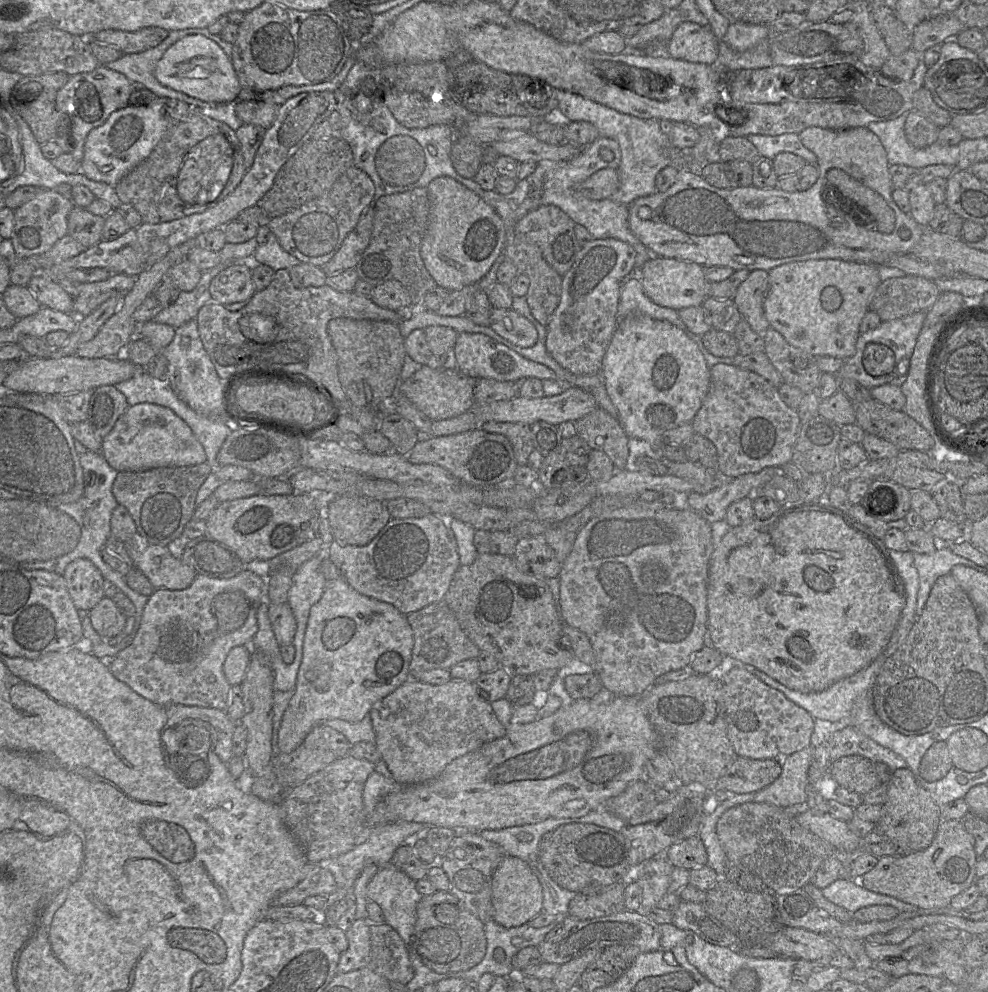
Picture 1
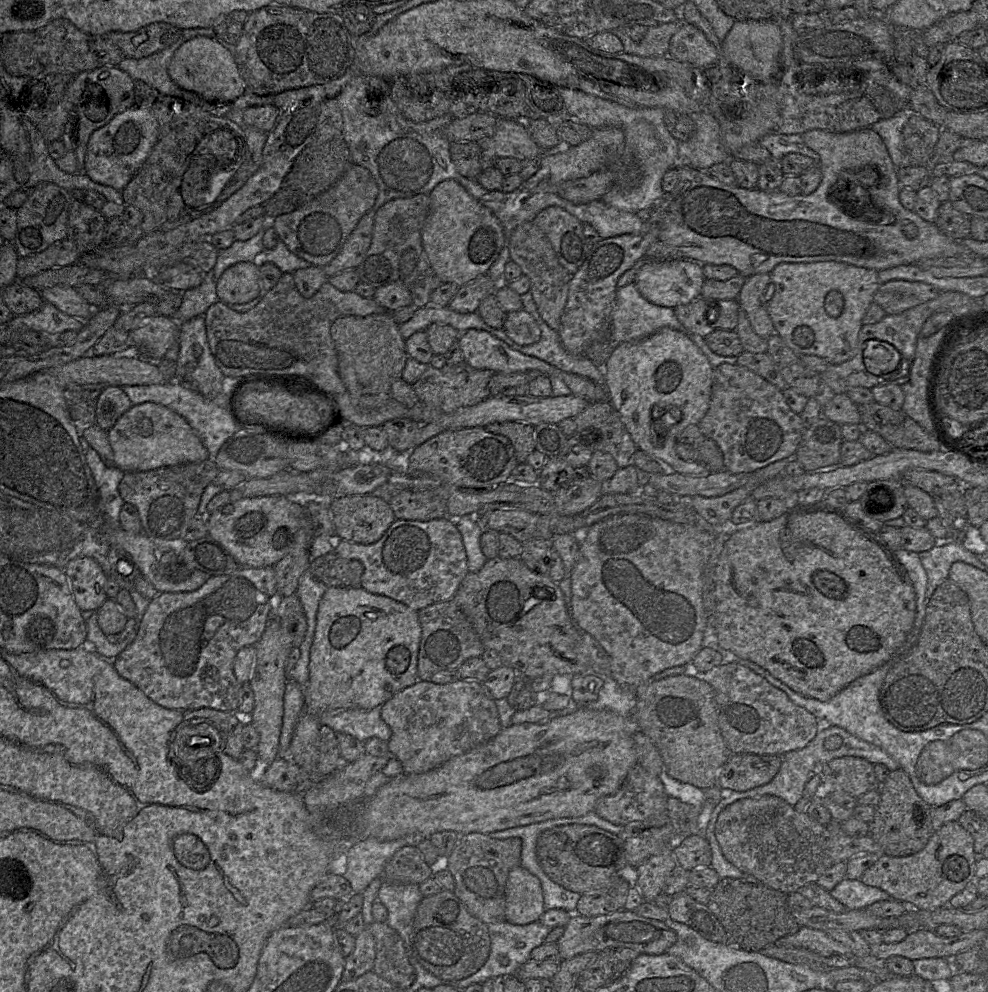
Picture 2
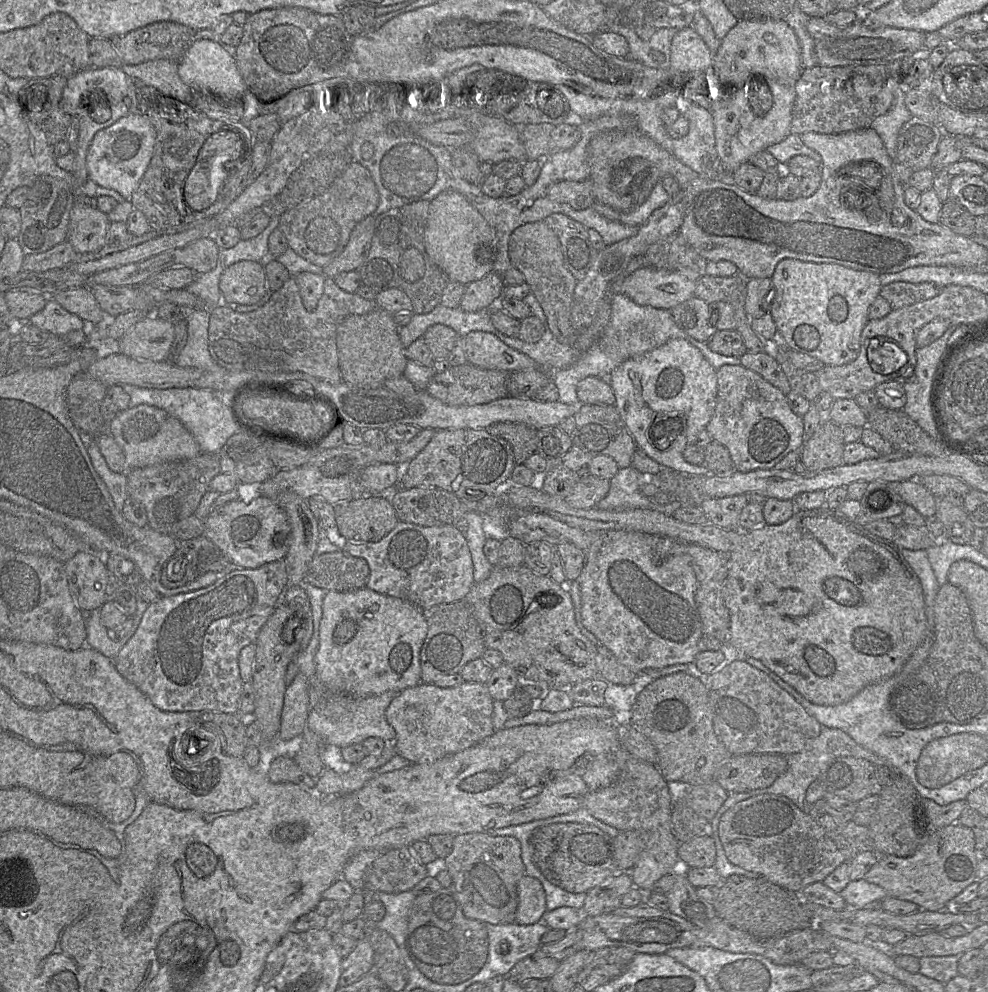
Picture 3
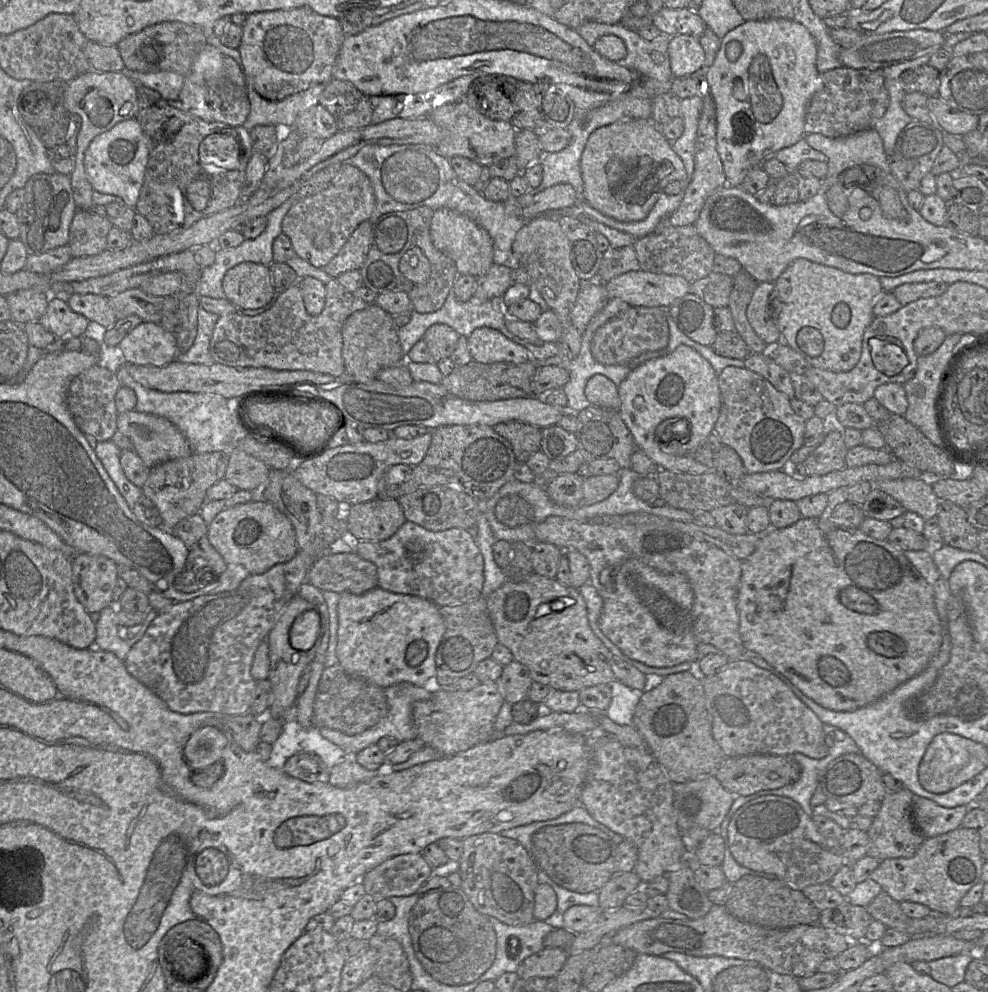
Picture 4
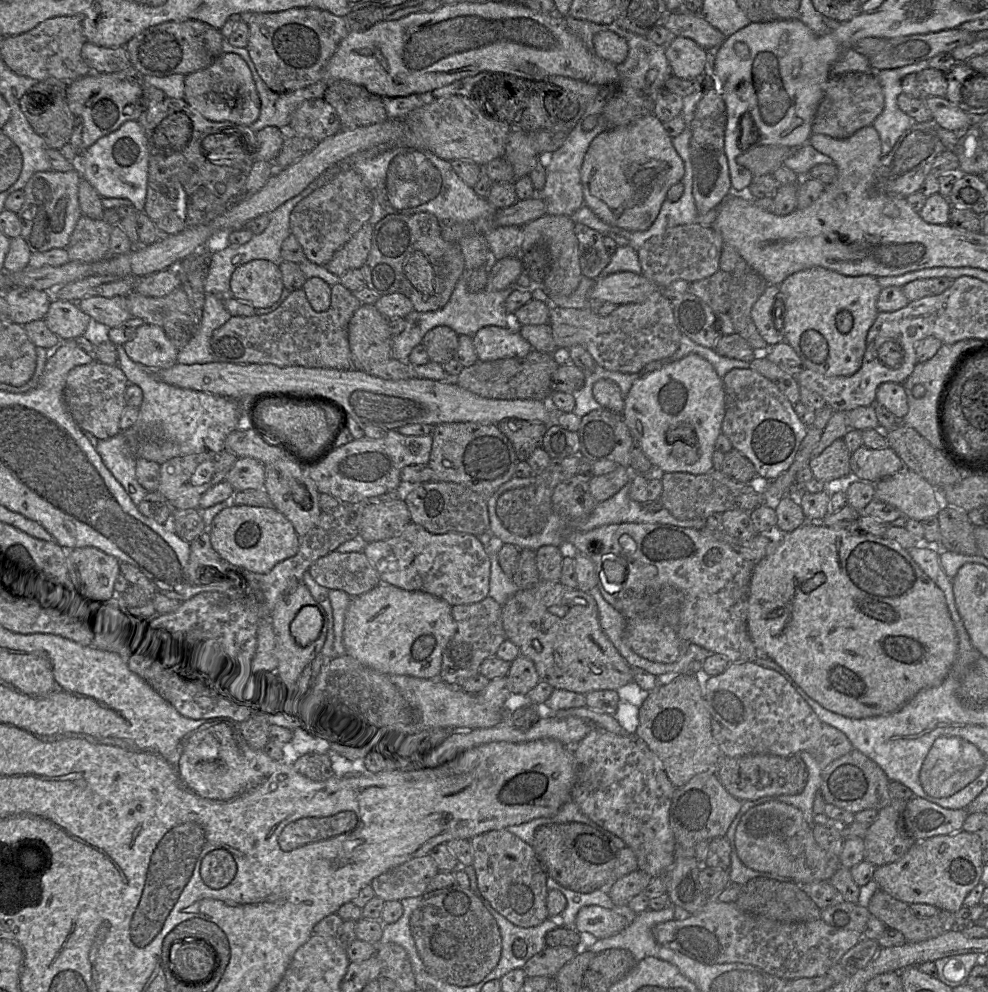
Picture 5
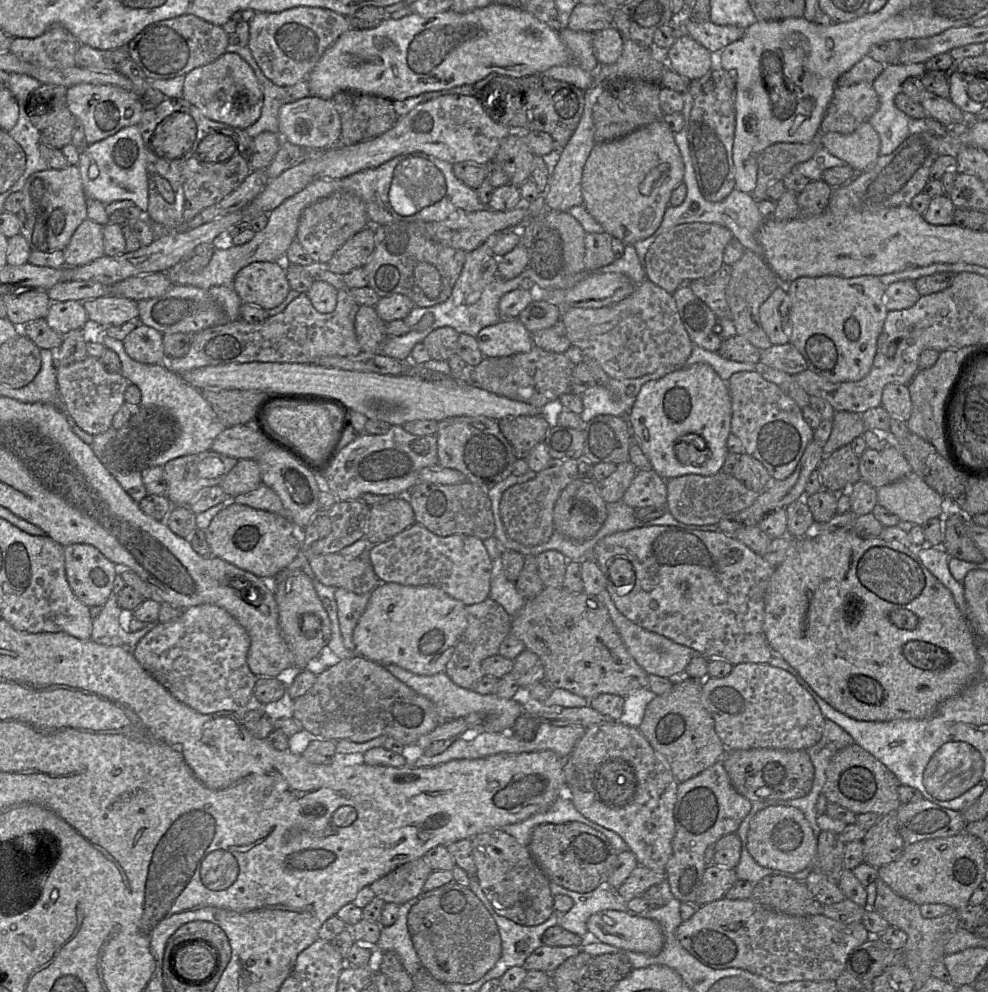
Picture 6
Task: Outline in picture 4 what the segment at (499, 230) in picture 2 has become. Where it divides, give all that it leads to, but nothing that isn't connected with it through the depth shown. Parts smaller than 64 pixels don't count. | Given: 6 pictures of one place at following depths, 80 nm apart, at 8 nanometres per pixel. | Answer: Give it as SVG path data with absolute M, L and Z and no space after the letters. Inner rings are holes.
M446 208L433 212L430 226L433 245L451 258L459 275L482 277L493 262L493 241L488 232L467 216Z

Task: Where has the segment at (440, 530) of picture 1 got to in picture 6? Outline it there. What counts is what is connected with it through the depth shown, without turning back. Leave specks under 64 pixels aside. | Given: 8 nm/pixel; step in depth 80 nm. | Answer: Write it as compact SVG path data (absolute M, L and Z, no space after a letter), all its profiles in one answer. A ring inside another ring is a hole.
M415 522L393 538L373 545L369 563L380 583L436 586L465 605L477 604L489 597L492 560L483 541L474 536L441 537Z

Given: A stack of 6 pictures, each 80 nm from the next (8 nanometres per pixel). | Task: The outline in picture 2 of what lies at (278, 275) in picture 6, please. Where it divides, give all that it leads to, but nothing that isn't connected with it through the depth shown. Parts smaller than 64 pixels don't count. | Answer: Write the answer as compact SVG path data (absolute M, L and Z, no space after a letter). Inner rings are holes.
M259 261L239 262L219 278L216 285L219 301L231 304L247 303L261 294Z

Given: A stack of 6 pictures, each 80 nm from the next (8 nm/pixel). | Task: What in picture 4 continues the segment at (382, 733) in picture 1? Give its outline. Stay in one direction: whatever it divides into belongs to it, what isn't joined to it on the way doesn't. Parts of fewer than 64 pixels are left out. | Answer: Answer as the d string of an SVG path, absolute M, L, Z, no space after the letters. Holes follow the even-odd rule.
M496 681L480 683L467 691L437 688L430 699L412 705L417 738L446 756L468 750L491 739L496 716L504 701Z

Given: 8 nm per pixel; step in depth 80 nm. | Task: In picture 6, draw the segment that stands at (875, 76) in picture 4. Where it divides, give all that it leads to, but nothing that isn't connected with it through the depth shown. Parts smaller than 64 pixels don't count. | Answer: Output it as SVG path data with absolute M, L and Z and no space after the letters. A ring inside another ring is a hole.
M859 82L849 86L837 85L821 121L820 132L849 134L861 123L869 121L879 108L879 98L871 82Z

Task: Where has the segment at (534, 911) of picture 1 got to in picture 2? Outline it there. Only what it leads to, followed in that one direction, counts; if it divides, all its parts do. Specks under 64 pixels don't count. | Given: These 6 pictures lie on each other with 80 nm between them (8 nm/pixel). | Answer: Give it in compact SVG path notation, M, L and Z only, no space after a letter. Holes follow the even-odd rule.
M521 865L508 875L505 898L505 921L511 924L537 922L545 911L540 880Z

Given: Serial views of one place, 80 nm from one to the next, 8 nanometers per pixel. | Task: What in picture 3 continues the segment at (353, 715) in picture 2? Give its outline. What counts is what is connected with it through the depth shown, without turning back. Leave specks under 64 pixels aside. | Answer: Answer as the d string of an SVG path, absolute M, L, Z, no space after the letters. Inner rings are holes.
M385 692L366 698L337 698L333 703L331 712L310 709L307 729L317 734L325 743L340 748L361 744L370 737L395 741L396 732L386 719L386 710L396 695L395 692Z

